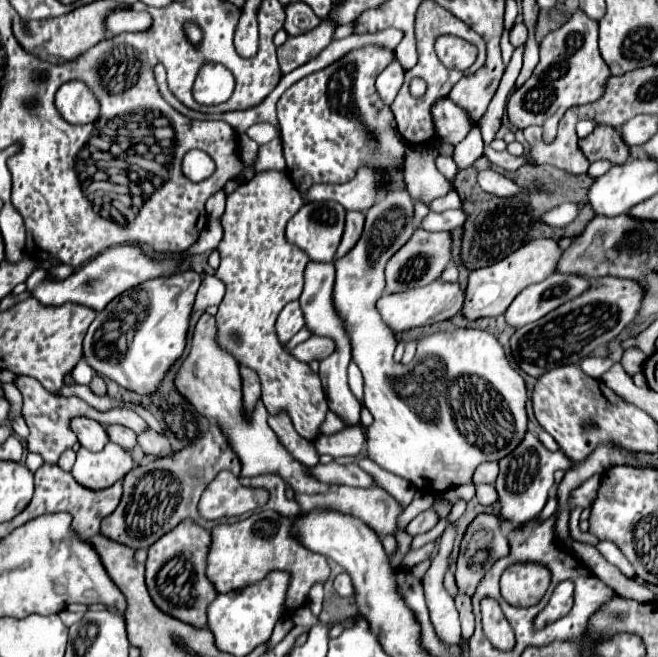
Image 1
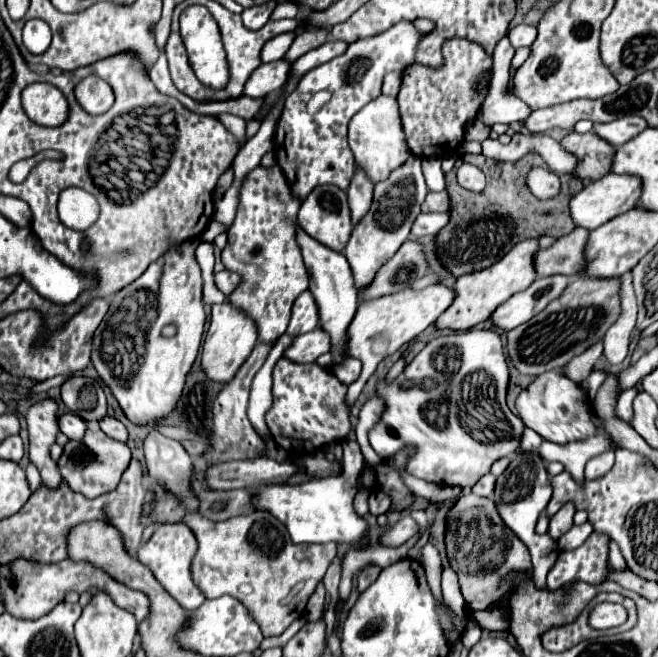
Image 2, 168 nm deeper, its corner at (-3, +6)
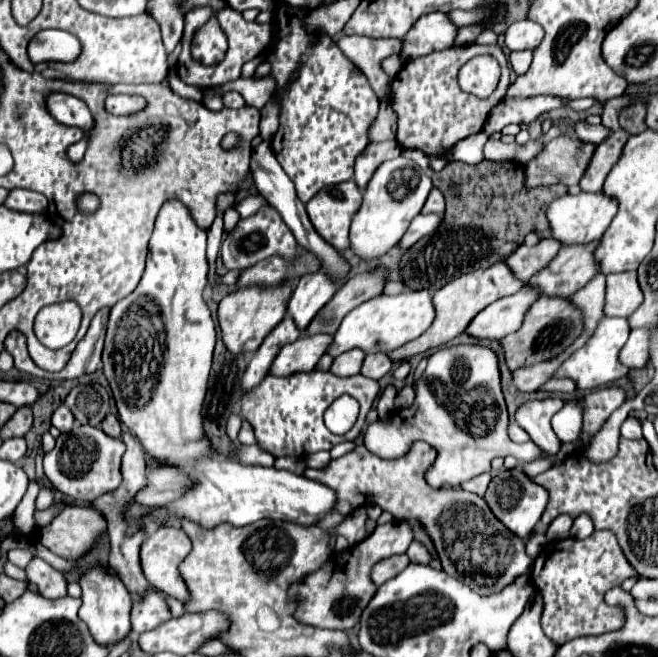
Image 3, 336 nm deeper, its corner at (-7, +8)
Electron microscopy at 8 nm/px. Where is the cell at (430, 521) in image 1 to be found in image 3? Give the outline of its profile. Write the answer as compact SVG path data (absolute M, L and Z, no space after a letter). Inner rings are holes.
M391 521L379 525L373 531L373 535L369 535L361 543L345 551L333 551L331 557L325 561L325 565L321 565L321 569L305 575L301 581L289 587L287 595L297 603L293 613L295 619L303 625L321 627L321 629L339 629L339 631L353 629L359 623L365 605L369 605L373 593L377 591L377 585L371 581L373 565L387 557L405 553L411 541L413 541L413 531L409 529L407 521Z

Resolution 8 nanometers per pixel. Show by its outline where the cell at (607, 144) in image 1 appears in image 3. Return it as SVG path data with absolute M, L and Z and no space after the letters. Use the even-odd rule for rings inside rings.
M559 135L543 147L543 153L525 163L525 185L577 185L593 157L595 145Z

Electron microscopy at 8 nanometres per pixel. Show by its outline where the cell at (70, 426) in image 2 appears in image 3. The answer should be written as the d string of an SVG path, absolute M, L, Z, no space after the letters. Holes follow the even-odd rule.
M61 405L61 407L55 409L55 413L53 413L53 425L55 425L61 433L71 431L71 427L73 427L73 413L71 413L65 405Z

